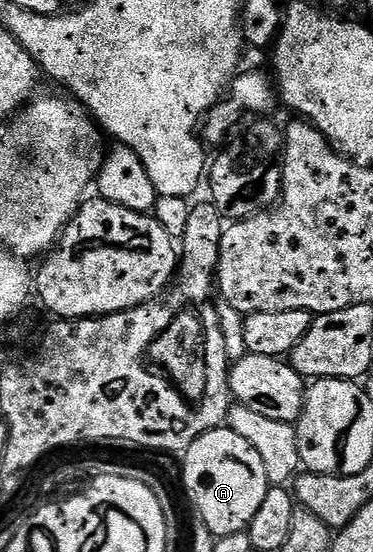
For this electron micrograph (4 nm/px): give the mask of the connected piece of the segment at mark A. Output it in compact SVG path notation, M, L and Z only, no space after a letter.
M223 425L196 437L181 459L182 483L190 494L191 505L198 510L211 536L247 530L272 486L268 473L264 473L260 453L256 453L256 449L252 449L252 445L248 445L240 433Z

